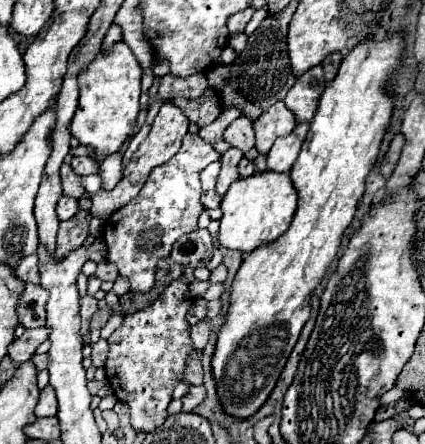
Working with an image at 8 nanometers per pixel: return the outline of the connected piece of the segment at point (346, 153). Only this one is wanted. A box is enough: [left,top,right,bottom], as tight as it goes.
[212,34,402,420]

